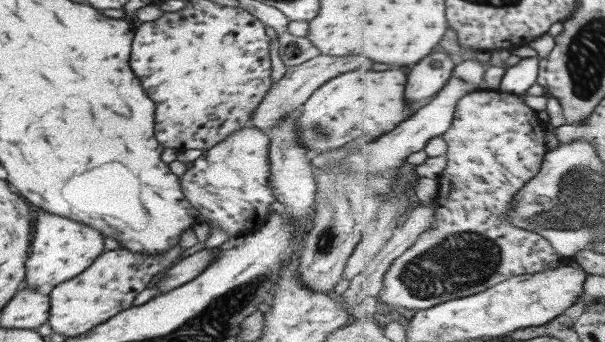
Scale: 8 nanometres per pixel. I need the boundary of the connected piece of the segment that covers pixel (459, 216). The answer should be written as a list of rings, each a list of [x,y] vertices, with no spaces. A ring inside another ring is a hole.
[[[477,90],[473,93],[466,94],[465,97],[461,98],[461,101],[457,104],[454,120],[451,128],[447,130],[446,134],[443,134],[443,139],[447,143],[448,150],[446,154],[446,160],[448,163],[444,168],[444,171],[439,175],[440,189],[435,198],[436,207],[436,220],[431,230],[427,230],[419,238],[419,241],[409,251],[404,252],[391,266],[389,272],[385,276],[384,288],[380,292],[380,296],[376,303],[376,312],[387,316],[387,310],[389,310],[390,316],[397,316],[395,312],[399,310],[427,310],[427,308],[433,308],[438,304],[443,304],[448,300],[457,300],[457,298],[463,298],[465,296],[473,296],[480,292],[486,291],[487,289],[515,276],[519,275],[532,275],[537,272],[543,272],[545,270],[559,267],[561,263],[571,263],[576,261],[573,257],[565,258],[561,254],[557,254],[552,248],[552,245],[539,234],[526,231],[519,226],[513,226],[509,222],[509,214],[513,212],[513,202],[515,195],[529,183],[529,181],[535,179],[535,176],[539,175],[540,169],[542,168],[543,162],[546,158],[547,149],[545,148],[545,134],[543,134],[543,125],[547,122],[542,122],[537,118],[537,112],[531,109],[530,106],[522,100],[521,95],[514,95],[505,91],[489,91],[489,90]],[[467,234],[481,234],[483,238],[487,240],[493,240],[493,242],[475,242],[473,236],[467,236]]]

